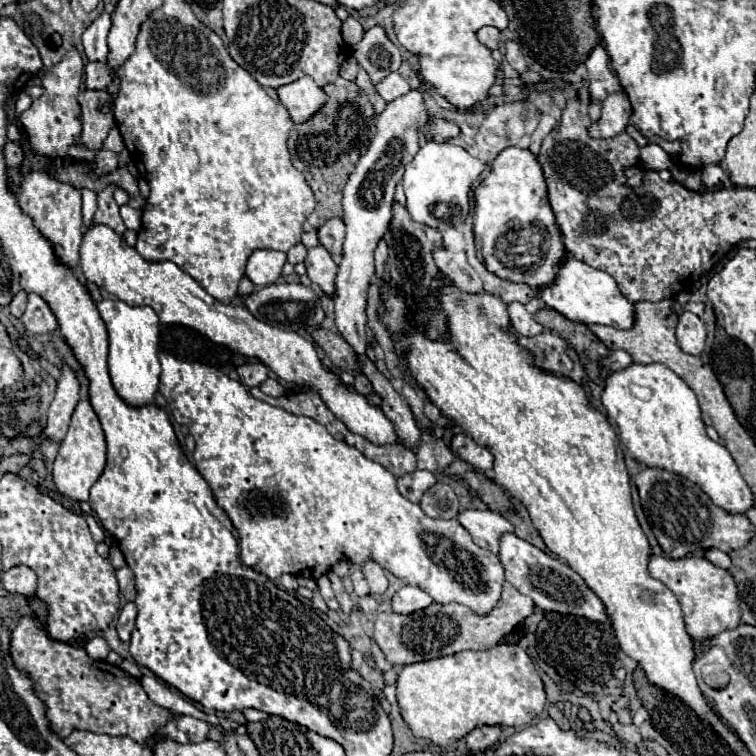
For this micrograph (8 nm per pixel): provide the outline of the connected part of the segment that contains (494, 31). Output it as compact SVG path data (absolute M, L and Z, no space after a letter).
M484 26L484 28L480 28L480 30L476 32L476 36L478 36L478 40L480 40L484 46L488 46L490 50L496 50L498 44L500 44L500 30L498 30L498 28Z

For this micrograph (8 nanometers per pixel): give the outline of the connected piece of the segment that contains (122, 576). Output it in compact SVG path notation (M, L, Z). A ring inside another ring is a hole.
M122 566L120 570L116 570L116 578L118 578L118 584L120 584L120 592L124 594L124 598L128 602L134 600L136 596L136 590L134 590L134 574L128 566Z

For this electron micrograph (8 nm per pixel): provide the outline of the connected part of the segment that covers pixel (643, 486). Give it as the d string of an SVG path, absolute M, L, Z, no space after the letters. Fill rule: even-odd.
M644 468L634 482L654 536L662 550L672 558L684 558L694 554L698 548L718 548L722 552L732 552L744 548L744 544L748 544L754 536L754 526L744 514L728 514L714 506L696 484L678 474L660 468Z

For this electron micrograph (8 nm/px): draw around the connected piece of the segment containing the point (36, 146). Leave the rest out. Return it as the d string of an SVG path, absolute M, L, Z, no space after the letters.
M72 48L64 60L52 68L50 74L42 76L42 86L46 92L32 102L32 106L20 114L20 122L24 126L24 132L28 136L30 148L38 154L44 156L72 156L74 160L86 160L92 164L94 172L104 174L112 172L120 160L116 152L90 152L86 150L78 138L80 138L80 106L78 106L78 94L82 86L82 74L84 74L84 64L76 48Z

